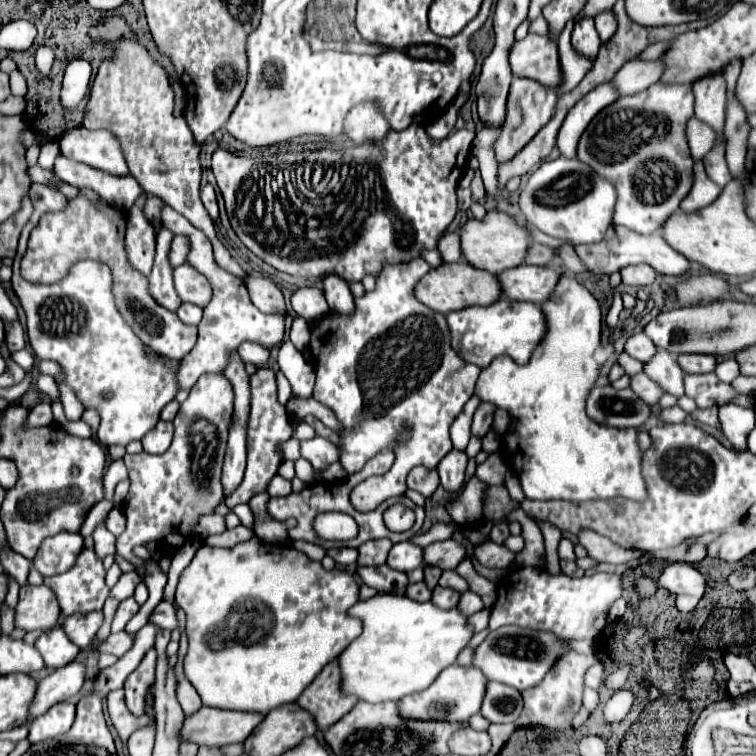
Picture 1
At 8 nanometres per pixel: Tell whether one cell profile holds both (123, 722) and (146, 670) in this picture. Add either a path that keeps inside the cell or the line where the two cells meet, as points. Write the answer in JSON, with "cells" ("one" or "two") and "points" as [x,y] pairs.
{"cells":"two","points":[[123,689],[125,690],[125,703],[128,707],[129,713],[132,713],[133,717],[144,717]]}

